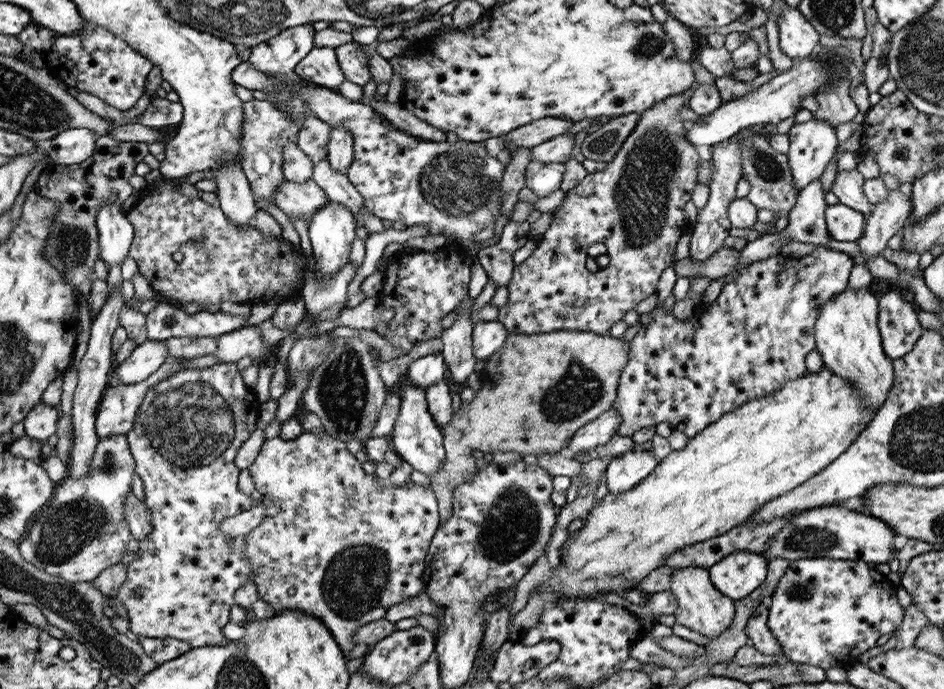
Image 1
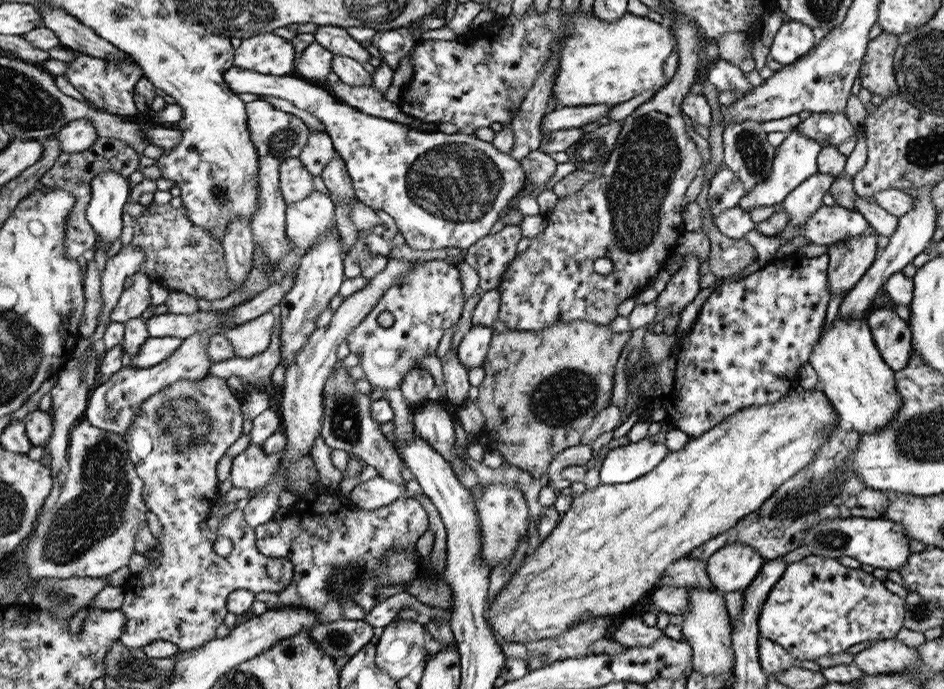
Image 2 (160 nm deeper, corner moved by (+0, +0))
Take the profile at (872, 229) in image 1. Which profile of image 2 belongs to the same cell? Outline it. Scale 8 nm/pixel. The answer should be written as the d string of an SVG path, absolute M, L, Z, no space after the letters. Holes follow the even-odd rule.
M869 226L860 236L838 241L827 248L828 291L830 297L848 293L866 274L867 268L878 256L877 232Z

